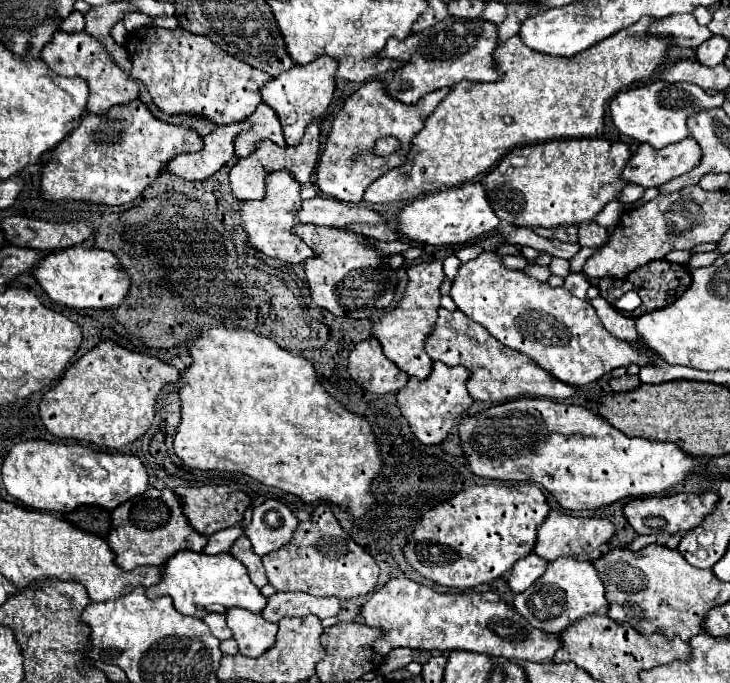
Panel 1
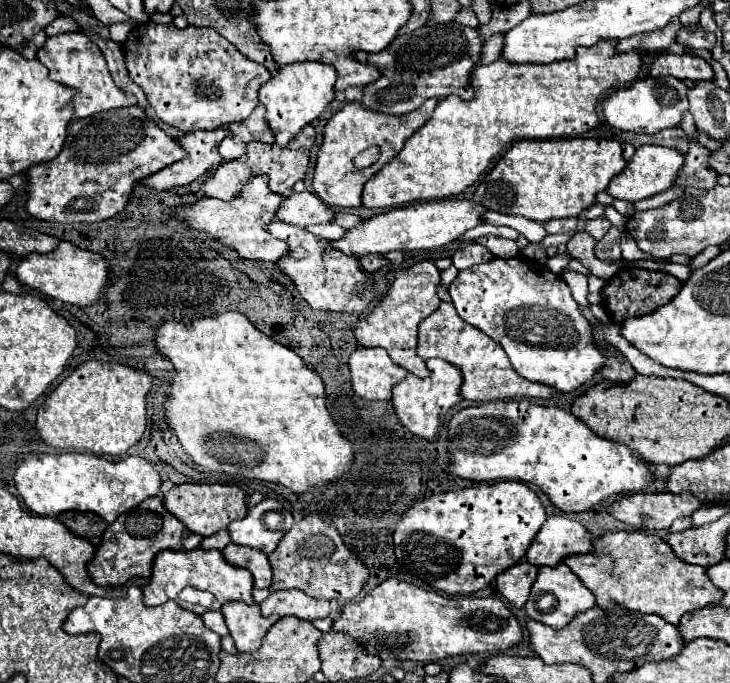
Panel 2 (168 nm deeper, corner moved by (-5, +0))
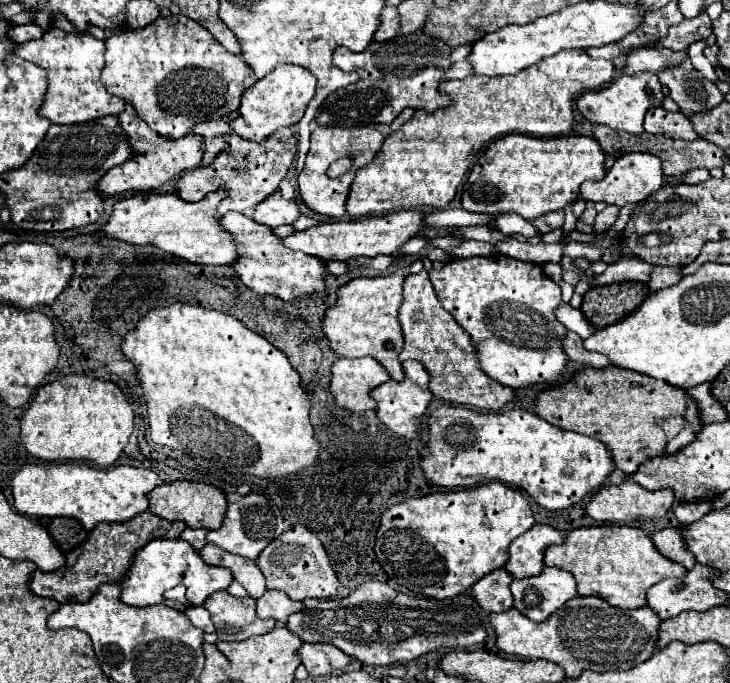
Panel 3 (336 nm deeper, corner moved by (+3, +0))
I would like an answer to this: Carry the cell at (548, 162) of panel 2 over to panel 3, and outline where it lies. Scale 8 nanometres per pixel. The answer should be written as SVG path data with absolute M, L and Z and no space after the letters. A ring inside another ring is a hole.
M506 134L494 140L470 170L462 186L462 208L480 214L512 210L524 220L534 220L576 202L582 182L602 180L606 174L604 160L606 156L598 142L588 136L536 138Z

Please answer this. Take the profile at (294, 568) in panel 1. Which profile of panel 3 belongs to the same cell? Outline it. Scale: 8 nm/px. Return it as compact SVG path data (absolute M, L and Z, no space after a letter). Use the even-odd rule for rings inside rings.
M300 524L292 526L284 534L280 534L280 538L272 540L272 544L268 544L260 552L260 558L256 558L256 564L262 570L262 574L266 576L266 586L286 592L292 600L300 600L300 602L304 598L322 600L322 598L336 596L336 592L338 592L340 582L338 582L336 572L332 570L332 564L326 556L324 546L310 530L306 530Z

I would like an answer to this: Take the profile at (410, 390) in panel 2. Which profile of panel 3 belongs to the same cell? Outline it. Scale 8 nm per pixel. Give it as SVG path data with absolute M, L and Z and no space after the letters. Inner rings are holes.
M408 360L402 364L404 364L404 378L400 382L388 380L388 382L380 384L376 390L372 390L372 398L376 400L376 414L384 426L388 426L398 436L418 438L420 424L416 424L416 418L420 418L426 412L426 406L432 400L432 392L428 390L430 376L424 370L424 366L416 360Z

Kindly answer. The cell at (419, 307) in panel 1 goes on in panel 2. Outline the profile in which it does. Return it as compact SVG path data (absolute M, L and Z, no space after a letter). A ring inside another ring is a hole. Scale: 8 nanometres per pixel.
M422 260L416 262L410 268L398 268L388 274L390 280L390 292L388 296L376 306L376 310L362 322L354 326L354 334L360 346L382 346L388 350L390 358L406 368L408 372L426 378L428 368L426 362L416 354L416 340L418 340L418 324L428 318L436 306L440 306L438 298L438 284L440 284L440 270L436 268L434 260Z

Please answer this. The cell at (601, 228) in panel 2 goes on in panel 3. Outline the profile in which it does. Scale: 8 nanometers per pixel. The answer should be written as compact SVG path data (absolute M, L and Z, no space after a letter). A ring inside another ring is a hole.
M606 206L602 212L598 212L596 222L594 222L596 232L606 232L616 222L618 214L620 214L620 208L616 208L616 206Z

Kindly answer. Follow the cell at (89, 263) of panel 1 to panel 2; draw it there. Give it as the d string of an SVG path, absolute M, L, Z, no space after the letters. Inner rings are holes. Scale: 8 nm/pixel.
M62 240L48 254L28 254L14 270L14 276L22 284L36 288L50 298L76 306L88 306L96 302L96 298L100 298L100 294L104 292L104 286L108 286L108 274L112 274L110 262L104 260L102 254L92 250L80 250L78 246L66 240Z

